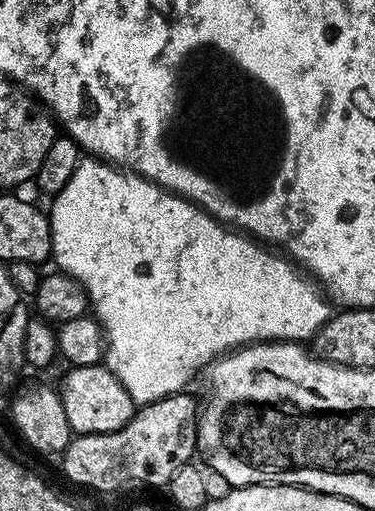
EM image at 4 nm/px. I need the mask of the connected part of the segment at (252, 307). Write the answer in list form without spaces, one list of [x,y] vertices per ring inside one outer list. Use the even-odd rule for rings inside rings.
[[[94,157],[80,158],[77,165],[77,173],[73,173],[73,177],[69,177],[69,185],[65,185],[65,189],[61,189],[61,193],[57,193],[51,200],[51,211],[49,210],[49,218],[51,220],[51,254],[53,263],[56,263],[58,270],[62,274],[73,277],[85,289],[87,301],[90,310],[93,312],[94,318],[98,319],[99,326],[102,327],[105,336],[105,365],[115,374],[117,381],[121,381],[121,385],[125,385],[125,389],[129,393],[129,397],[136,405],[157,402],[167,396],[176,395],[182,392],[187,386],[186,383],[194,377],[195,374],[202,372],[204,368],[215,362],[216,359],[244,346],[250,345],[256,341],[307,341],[319,332],[327,320],[333,314],[332,304],[329,302],[328,296],[321,290],[318,282],[310,274],[304,273],[290,258],[284,257],[278,250],[268,249],[266,246],[260,245],[256,240],[248,237],[246,234],[240,233],[227,226],[226,223],[219,222],[214,219],[207,211],[202,211],[195,203],[190,203],[187,199],[173,194],[171,191],[164,191],[158,187],[156,183],[150,183],[143,175],[137,175],[134,171],[120,169],[110,163],[104,163],[102,159]]]

